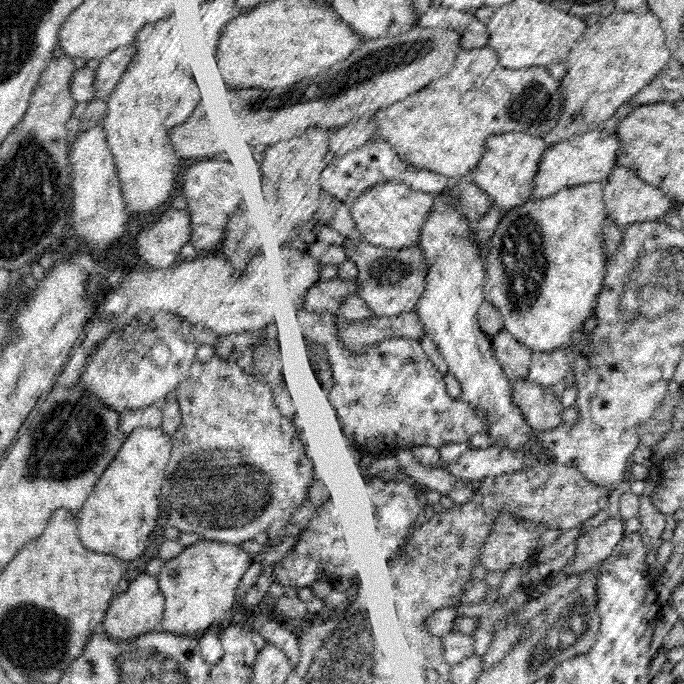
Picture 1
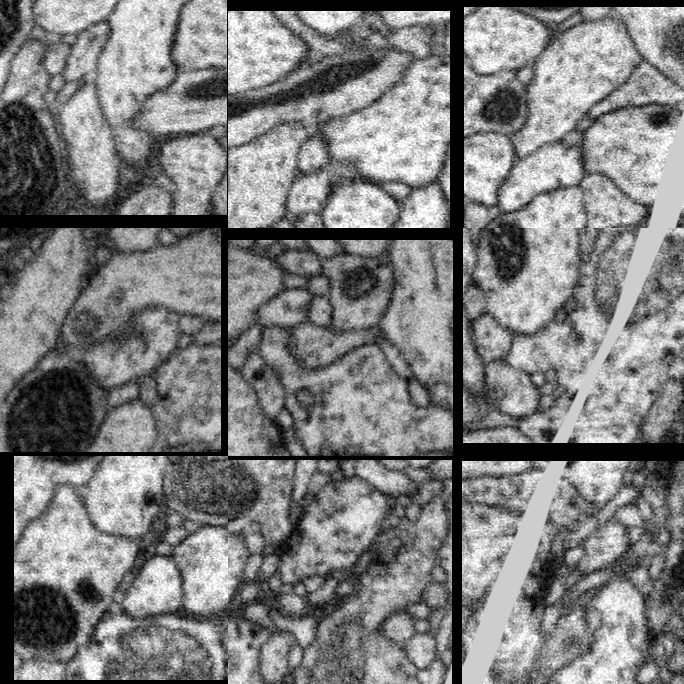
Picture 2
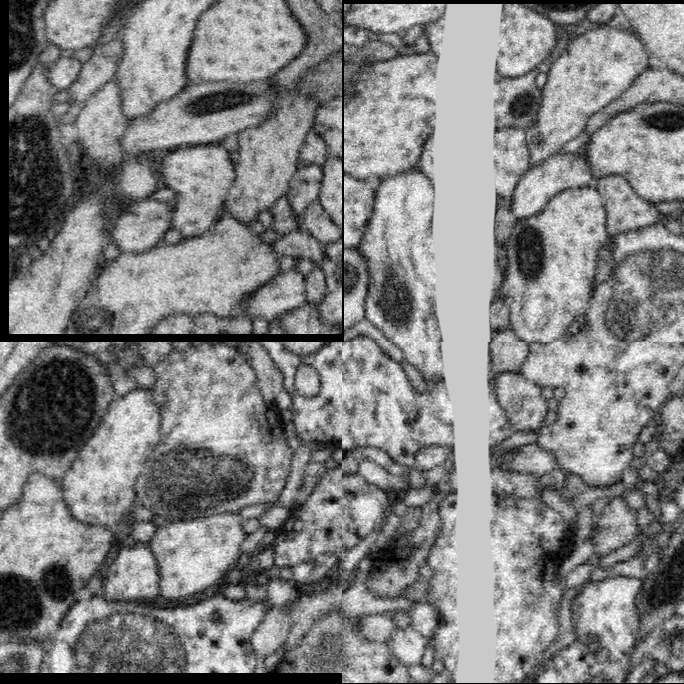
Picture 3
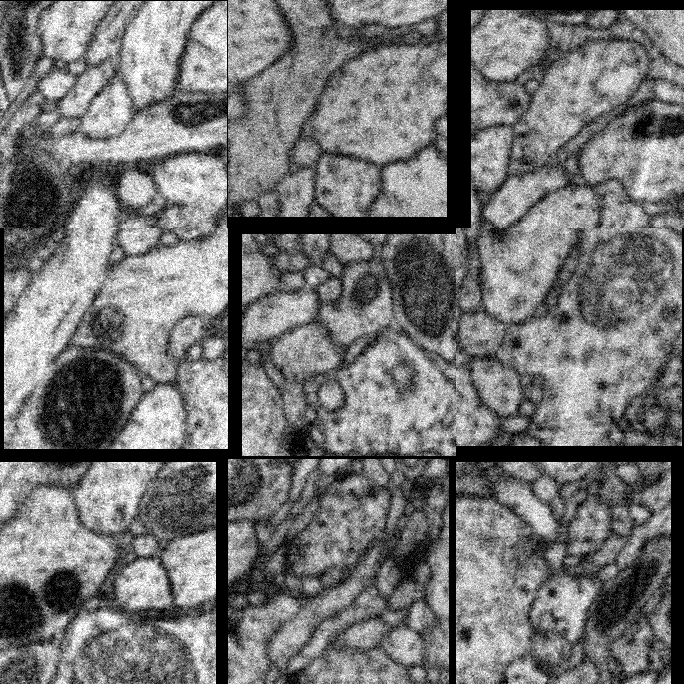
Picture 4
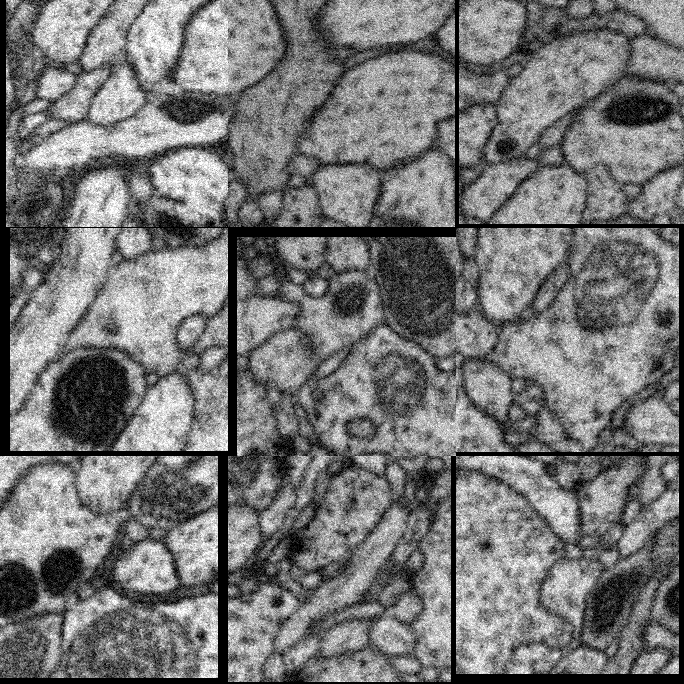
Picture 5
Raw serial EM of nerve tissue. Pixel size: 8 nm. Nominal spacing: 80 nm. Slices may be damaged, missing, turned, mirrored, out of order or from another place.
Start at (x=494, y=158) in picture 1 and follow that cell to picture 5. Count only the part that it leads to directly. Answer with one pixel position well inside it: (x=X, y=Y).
(x=466, y=133)

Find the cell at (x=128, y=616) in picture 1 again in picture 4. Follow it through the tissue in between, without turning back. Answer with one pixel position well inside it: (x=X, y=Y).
(x=144, y=585)

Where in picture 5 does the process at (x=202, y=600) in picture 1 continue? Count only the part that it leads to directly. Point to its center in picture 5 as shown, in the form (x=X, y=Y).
(x=213, y=541)

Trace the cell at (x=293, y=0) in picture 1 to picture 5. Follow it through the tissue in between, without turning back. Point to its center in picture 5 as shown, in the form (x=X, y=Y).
(x=229, y=42)

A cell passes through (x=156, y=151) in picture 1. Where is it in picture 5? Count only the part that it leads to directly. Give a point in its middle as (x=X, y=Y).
(x=155, y=41)

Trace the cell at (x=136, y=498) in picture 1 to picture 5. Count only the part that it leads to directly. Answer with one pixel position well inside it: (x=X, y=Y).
(x=158, y=431)

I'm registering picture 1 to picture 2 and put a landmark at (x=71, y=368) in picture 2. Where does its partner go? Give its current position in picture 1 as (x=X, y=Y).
(x=86, y=384)

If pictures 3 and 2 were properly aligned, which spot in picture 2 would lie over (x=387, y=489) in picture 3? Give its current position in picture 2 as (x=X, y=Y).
(x=384, y=488)

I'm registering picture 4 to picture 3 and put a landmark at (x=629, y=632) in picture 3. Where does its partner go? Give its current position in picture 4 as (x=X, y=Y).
(x=593, y=638)

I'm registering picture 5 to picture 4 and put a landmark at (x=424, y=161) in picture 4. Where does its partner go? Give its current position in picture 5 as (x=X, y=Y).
(x=433, y=171)

